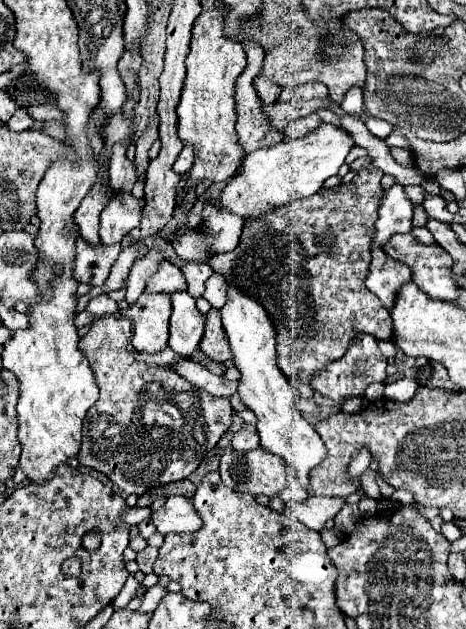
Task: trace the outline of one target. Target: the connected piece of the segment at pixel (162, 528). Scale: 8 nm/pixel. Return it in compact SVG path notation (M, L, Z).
M169 497L159 511L153 511L151 523L163 537L169 533L193 533L203 525L191 499L185 497Z

